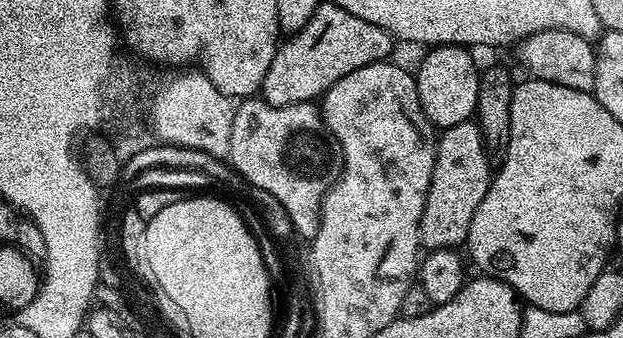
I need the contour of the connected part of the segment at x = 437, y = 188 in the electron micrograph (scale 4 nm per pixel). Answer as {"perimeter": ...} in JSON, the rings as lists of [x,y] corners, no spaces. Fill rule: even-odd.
{"perimeter":[[[478,121],[453,124],[438,135],[433,180],[419,221],[419,236],[428,251],[459,248],[466,243],[473,212],[477,212],[477,204],[485,200],[493,177],[493,165],[487,157],[489,151]]]}

